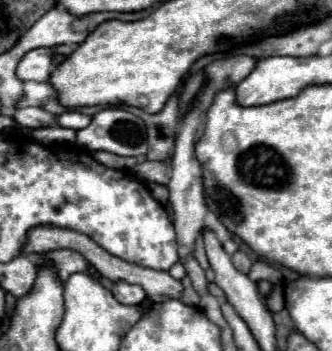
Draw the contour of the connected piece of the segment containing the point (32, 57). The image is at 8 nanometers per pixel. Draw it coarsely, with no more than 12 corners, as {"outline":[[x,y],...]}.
{"outline":[[32,49],[20,61],[22,81],[48,81],[54,49]]}

